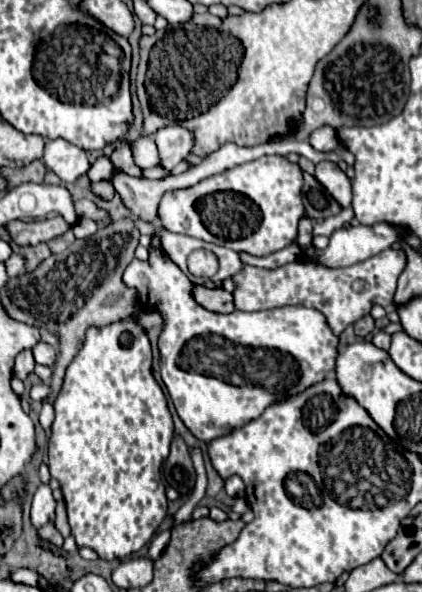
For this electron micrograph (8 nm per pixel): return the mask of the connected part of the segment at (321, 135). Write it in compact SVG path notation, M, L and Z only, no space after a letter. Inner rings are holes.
M321 127L309 135L309 143L313 145L315 151L331 153L337 145L337 133L333 127Z

